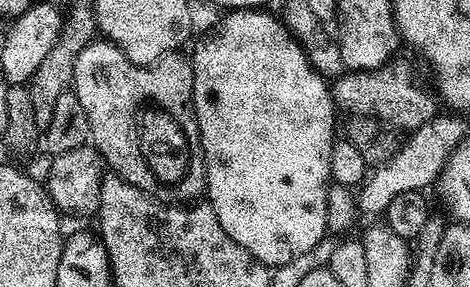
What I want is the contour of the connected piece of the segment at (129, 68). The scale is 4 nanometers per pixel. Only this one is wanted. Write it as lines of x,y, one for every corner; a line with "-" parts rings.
94,39
90,41
87,47
83,47
83,51
79,51
79,55
73,64
73,84
71,86
75,95
79,95
79,103
83,107
84,113
87,115
87,123
89,124
89,135
91,144
97,153
101,156
101,160
116,176
123,178
127,183
131,183
135,187
139,187
150,195
160,194
163,189
162,182
158,181
155,174
151,171
151,167
147,167
147,163
141,154
141,143
137,139
137,118
141,101
154,101
157,105
162,105
164,112
175,119
175,123
179,123
179,127
185,133
185,138
189,144
189,172
188,176
192,179
186,179
180,182
179,189
185,199
193,199
197,192
206,188
205,184
205,152
203,151
203,143
201,142
201,132
199,131
199,123
197,122
197,112
193,109
193,62
188,56
184,57
184,52
174,51
160,57
158,61
154,61
152,65
137,65
132,61
126,53
113,44
108,39

